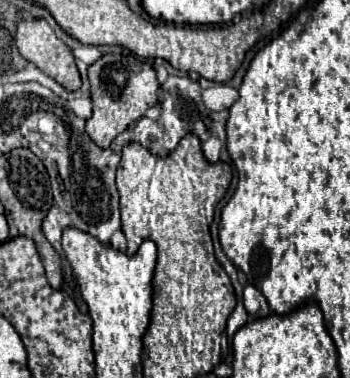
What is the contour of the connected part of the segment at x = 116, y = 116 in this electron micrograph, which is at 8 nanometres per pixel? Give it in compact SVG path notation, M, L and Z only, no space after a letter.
M105 54L89 66L93 116L87 120L87 134L101 148L109 144L131 124L141 120L145 112L159 104L159 82L149 62L133 54Z

